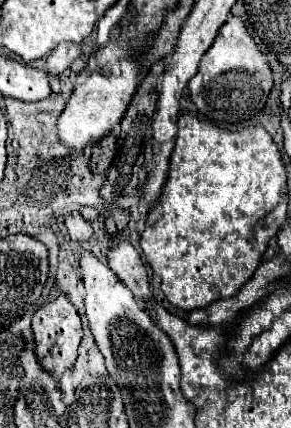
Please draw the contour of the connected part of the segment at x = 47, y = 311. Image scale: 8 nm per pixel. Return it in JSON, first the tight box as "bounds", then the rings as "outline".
{"bounds":[33,294,81,378],"outline":[[[59,294],[55,300],[45,302],[39,306],[33,314],[33,338],[37,344],[37,358],[55,374],[55,378],[61,378],[65,370],[73,368],[77,360],[77,348],[81,342],[81,320],[71,304],[71,300],[65,294]]]}

